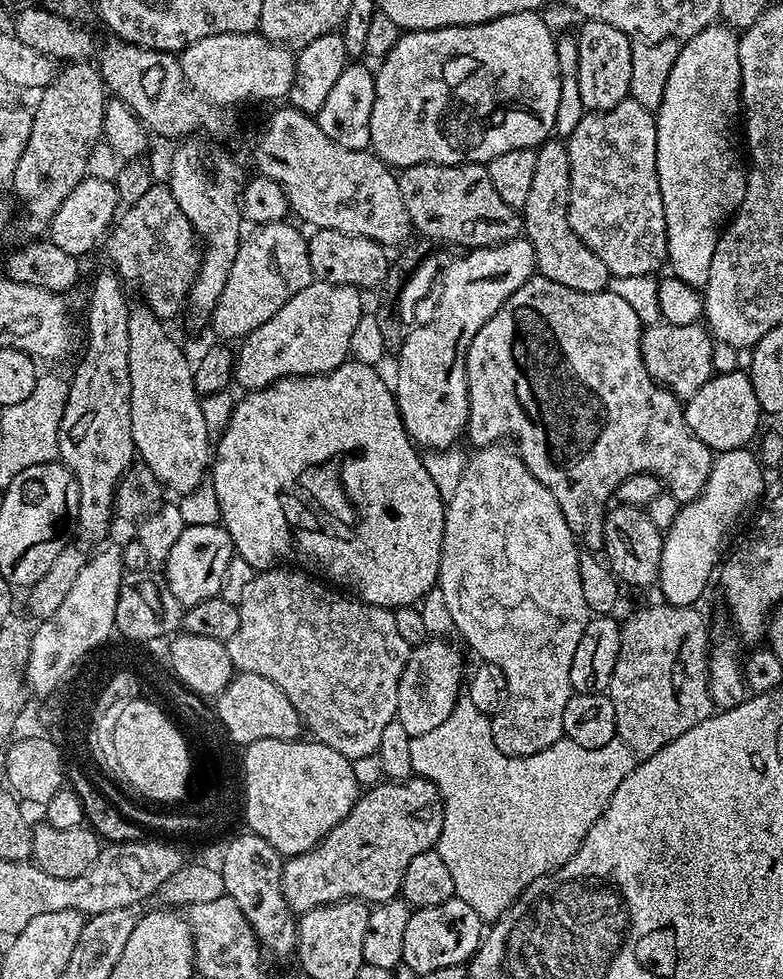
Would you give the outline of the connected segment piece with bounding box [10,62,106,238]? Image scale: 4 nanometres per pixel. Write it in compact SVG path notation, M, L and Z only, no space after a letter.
M68 62L55 73L39 96L40 101L37 102L36 108L31 109L30 142L26 142L22 158L18 158L18 170L14 170L10 185L11 191L16 191L15 199L18 204L20 199L20 204L24 207L24 228L32 238L39 237L49 227L51 219L62 206L62 202L65 202L66 196L89 175L88 159L92 156L92 147L95 146L96 139L99 141L104 134L106 89L99 67L95 63Z

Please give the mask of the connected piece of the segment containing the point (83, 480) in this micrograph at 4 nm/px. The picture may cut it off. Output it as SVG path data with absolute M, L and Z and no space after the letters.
M105 266L92 280L92 293L88 296L88 349L85 350L84 357L81 358L80 365L76 368L76 373L70 376L68 380L68 397L66 398L66 406L62 410L62 422L58 426L59 463L65 464L74 474L74 478L78 482L80 501L78 502L78 514L76 515L75 527L78 529L78 532L80 528L81 534L88 540L100 540L107 534L108 527L111 526L112 520L114 521L116 487L120 485L120 480L124 477L124 473L132 467L134 457L136 456L134 434L130 430L130 366L128 365L128 347L130 346L130 338L128 337L128 313L130 311L130 303L128 304L127 298L124 297L123 286L125 287L121 277L108 266Z

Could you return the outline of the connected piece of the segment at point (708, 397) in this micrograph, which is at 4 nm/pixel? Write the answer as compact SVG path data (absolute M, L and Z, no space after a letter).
M737 370L712 375L706 386L702 386L698 394L686 401L684 417L692 433L702 438L702 442L706 442L713 453L719 454L735 448L748 448L751 440L757 439L756 431L760 428L762 413L747 371Z

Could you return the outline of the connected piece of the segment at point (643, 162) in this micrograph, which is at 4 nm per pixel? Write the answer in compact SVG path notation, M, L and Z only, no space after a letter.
M631 98L618 102L618 106L605 112L588 112L582 118L582 122L578 122L574 134L570 134L566 138L566 145L570 162L569 218L574 233L598 258L602 258L613 277L639 278L659 273L659 268L665 267L668 259L668 235L666 234L666 210L662 204L662 190L658 186L658 162L656 161L658 142L656 141L656 117L654 113L646 110L646 106L642 106L637 100Z

